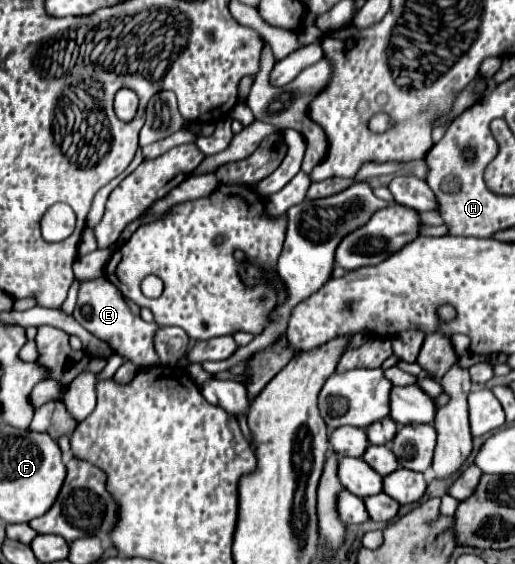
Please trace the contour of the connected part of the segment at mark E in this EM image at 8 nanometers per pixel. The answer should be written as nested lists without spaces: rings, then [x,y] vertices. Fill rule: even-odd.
[[[97,277],[91,281],[83,281],[79,285],[79,295],[77,295],[77,307],[73,311],[73,317],[77,323],[81,323],[89,333],[99,337],[101,341],[109,343],[109,347],[131,361],[137,369],[141,367],[151,367],[157,365],[157,353],[153,349],[153,335],[157,331],[157,323],[145,323],[139,315],[139,307],[125,299],[121,291],[107,281],[105,277]]]

